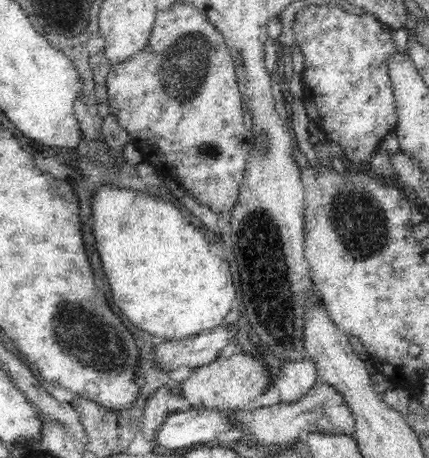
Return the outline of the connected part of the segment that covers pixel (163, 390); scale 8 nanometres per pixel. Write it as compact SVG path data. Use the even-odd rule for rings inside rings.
M164 385L158 387L146 401L146 408L142 413L142 416L144 416L144 424L142 424L141 429L142 436L147 442L155 441L156 431L161 427L165 418L170 416L170 412L168 412L168 400L170 400L170 398L172 398L172 393L170 393L170 389Z

